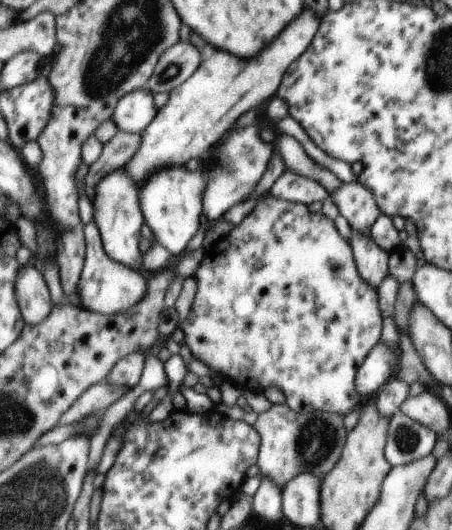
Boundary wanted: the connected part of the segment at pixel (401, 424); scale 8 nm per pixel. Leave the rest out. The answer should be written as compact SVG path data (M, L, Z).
M398 411L391 416L383 451L391 467L404 466L424 458L435 445L435 434Z

